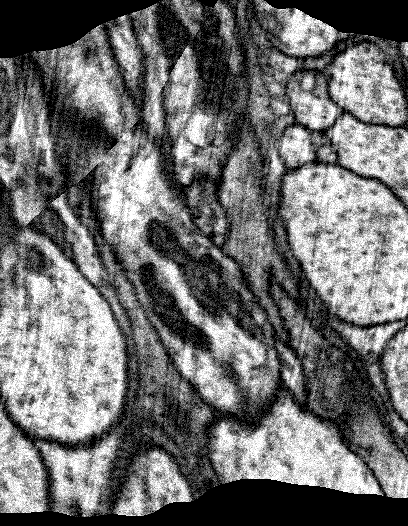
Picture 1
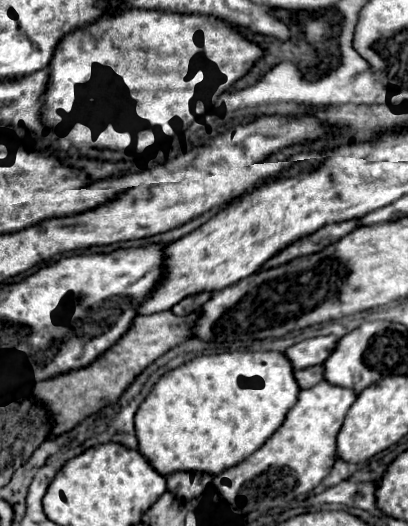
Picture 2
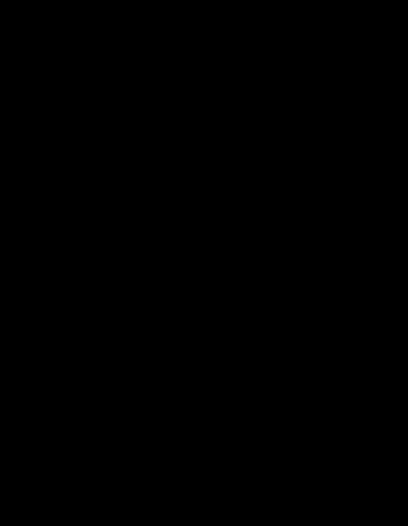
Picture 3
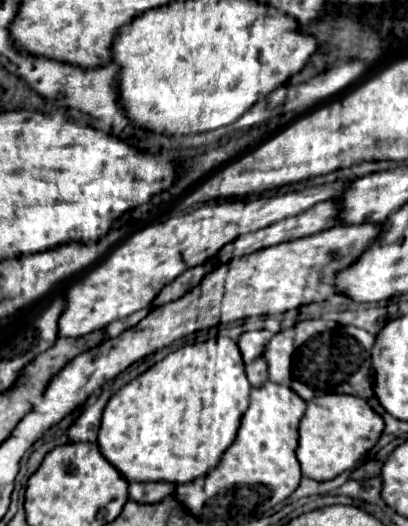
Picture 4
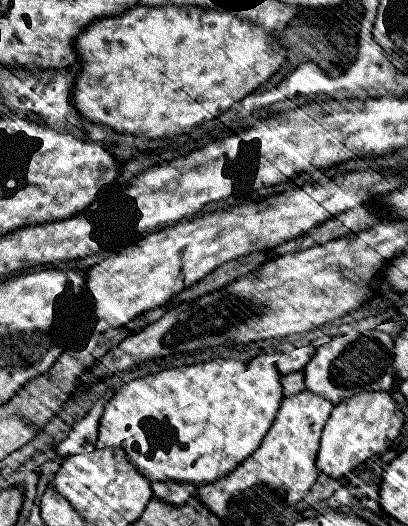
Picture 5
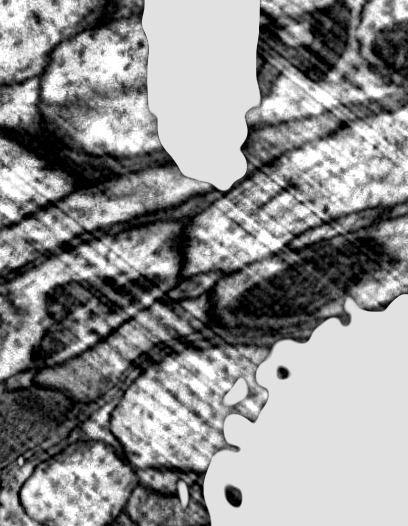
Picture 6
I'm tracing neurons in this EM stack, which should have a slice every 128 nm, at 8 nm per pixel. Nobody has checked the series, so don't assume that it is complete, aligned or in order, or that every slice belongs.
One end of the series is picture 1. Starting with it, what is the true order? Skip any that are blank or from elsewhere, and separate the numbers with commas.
1, 6, 2, 5, 4

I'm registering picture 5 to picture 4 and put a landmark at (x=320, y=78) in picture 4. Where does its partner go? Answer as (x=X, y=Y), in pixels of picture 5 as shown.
(x=296, y=73)

